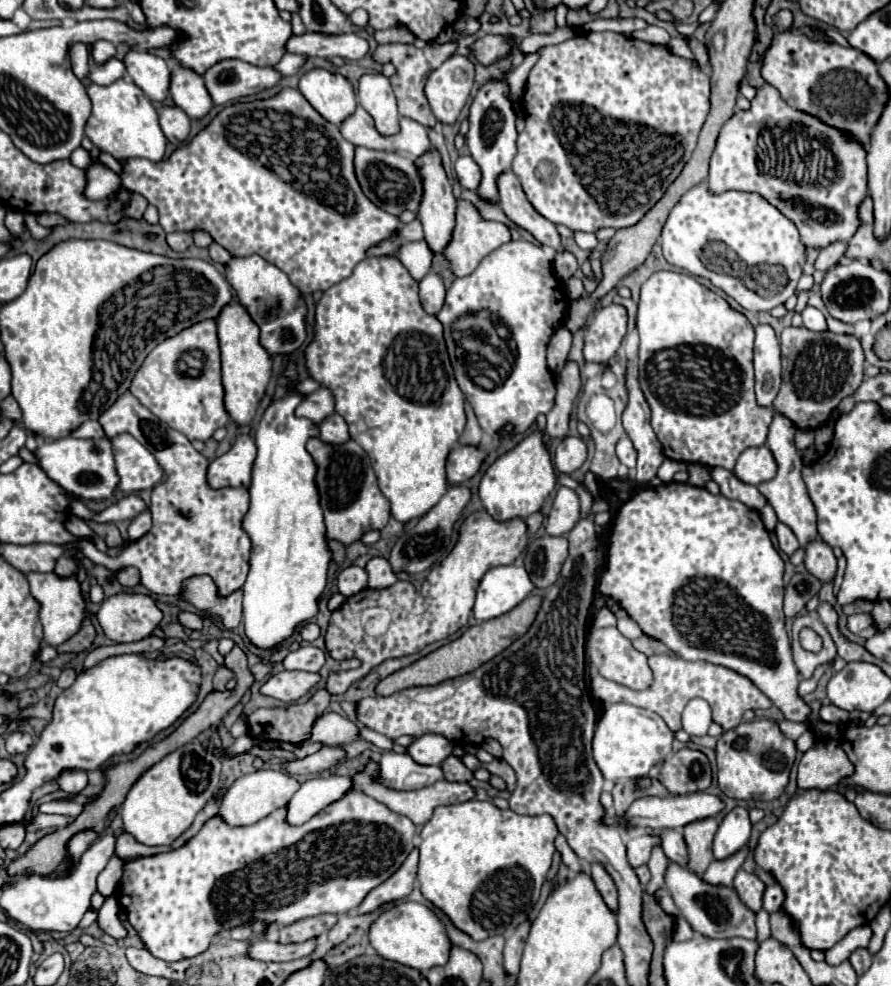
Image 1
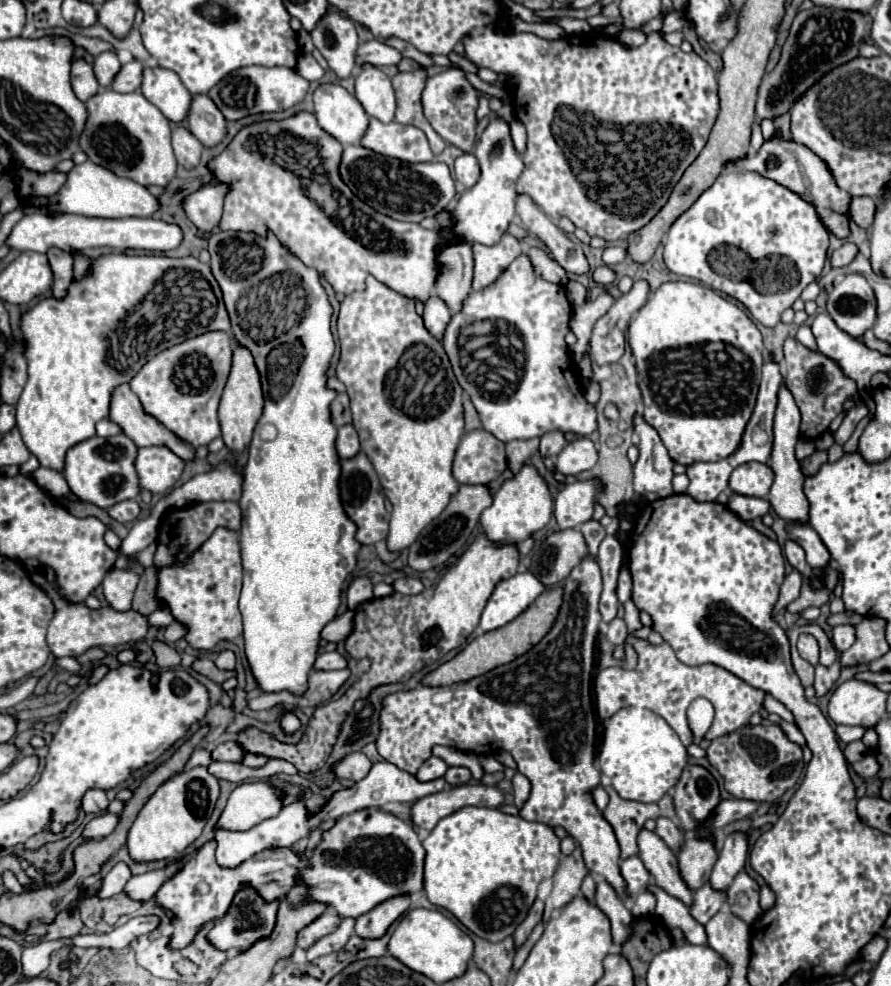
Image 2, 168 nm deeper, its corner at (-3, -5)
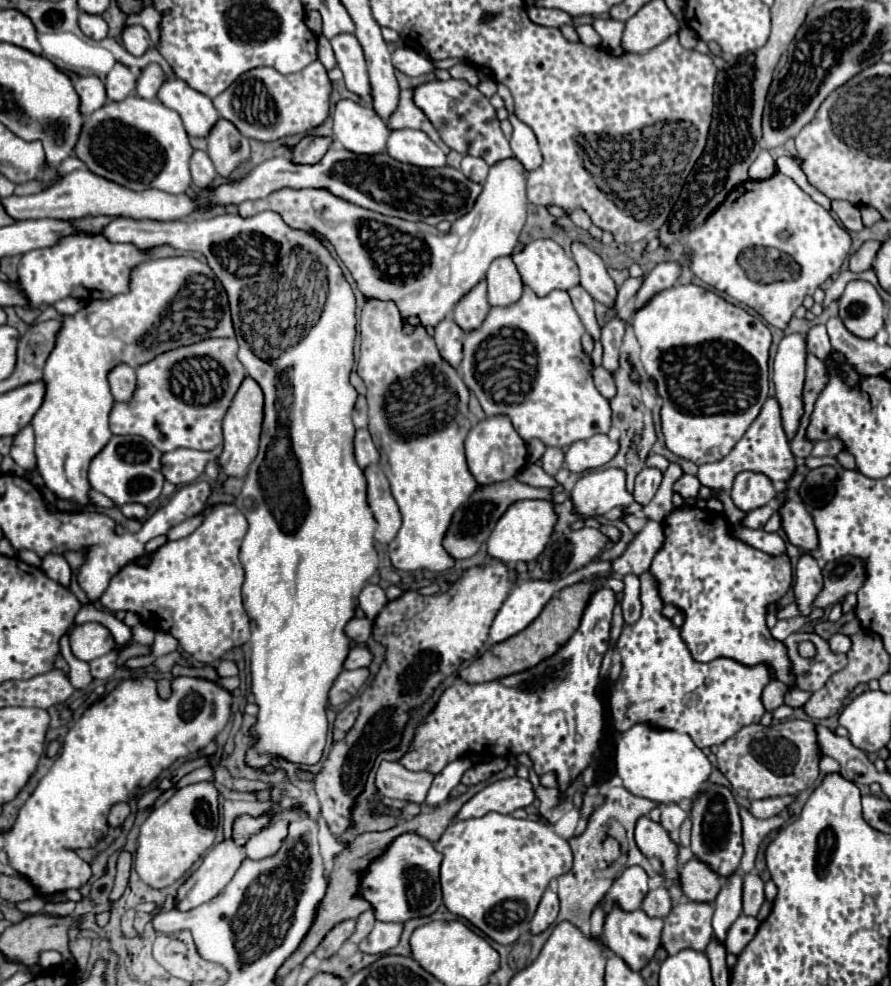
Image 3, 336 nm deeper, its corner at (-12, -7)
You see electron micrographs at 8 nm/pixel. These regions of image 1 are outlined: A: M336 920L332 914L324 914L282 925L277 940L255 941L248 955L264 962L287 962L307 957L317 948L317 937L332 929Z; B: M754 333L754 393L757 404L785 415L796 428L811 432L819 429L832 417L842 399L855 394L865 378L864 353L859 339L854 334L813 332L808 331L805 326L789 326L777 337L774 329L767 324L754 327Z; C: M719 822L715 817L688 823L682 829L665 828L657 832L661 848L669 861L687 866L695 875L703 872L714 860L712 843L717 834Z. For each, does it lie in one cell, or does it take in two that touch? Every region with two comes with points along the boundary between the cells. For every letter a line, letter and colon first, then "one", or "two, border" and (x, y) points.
A: two, border (316, 938), (312, 937), (302, 942), (294, 943), (284, 943), (276, 940)
B: two, border (778, 337), (781, 383), (772, 402), (774, 410)
C: two, border (681, 829), (687, 853), (686, 865)

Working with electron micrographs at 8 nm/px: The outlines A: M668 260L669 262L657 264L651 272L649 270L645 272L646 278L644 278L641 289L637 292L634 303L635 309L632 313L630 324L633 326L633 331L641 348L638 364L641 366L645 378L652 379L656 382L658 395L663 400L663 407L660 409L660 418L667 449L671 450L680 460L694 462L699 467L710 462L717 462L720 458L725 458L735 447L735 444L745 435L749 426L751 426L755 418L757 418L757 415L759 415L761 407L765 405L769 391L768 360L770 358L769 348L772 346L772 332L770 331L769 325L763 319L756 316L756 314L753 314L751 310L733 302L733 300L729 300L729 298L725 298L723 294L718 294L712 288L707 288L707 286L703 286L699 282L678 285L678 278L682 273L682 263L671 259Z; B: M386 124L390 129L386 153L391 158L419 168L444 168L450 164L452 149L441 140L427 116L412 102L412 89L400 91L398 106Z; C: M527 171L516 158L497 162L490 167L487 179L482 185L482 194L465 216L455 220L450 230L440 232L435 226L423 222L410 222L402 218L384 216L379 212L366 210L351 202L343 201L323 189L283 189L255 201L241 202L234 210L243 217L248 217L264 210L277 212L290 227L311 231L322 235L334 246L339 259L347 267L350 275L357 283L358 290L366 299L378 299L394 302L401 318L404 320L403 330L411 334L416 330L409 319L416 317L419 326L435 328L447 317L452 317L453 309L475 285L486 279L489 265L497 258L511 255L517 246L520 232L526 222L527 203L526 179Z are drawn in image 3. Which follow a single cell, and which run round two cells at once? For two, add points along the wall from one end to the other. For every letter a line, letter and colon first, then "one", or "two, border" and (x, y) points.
A: two, border (677, 284), (658, 291), (642, 305), (635, 308)
B: two, border (390, 131), (401, 128), (420, 129), (449, 156)
C: one

